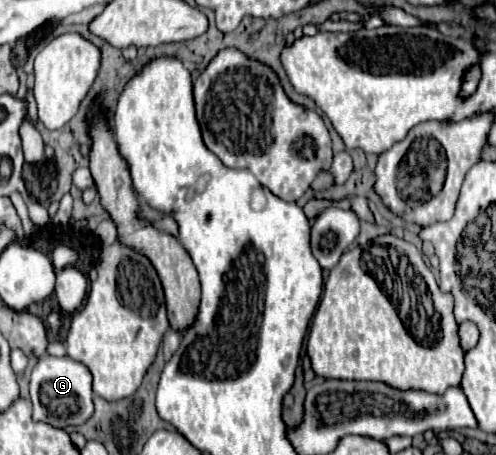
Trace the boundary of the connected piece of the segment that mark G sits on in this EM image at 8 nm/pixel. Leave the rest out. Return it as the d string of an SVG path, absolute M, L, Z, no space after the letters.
M44 355L30 377L30 401L34 407L32 419L48 423L58 429L78 427L90 419L94 413L92 403L92 375L86 365L70 357L52 357Z

